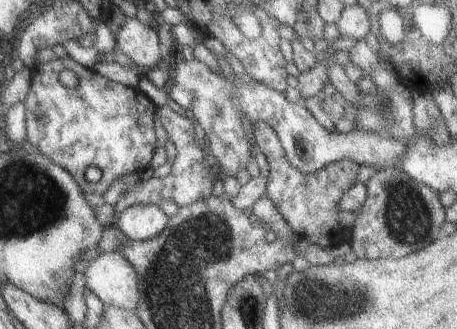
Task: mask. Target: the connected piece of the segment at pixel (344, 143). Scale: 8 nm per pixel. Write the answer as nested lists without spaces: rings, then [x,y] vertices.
[[[174,56],[167,64],[172,79],[172,87],[168,91],[168,97],[180,105],[182,109],[190,114],[190,118],[200,125],[204,131],[205,149],[208,153],[210,162],[216,163],[220,171],[226,176],[234,176],[239,168],[244,168],[248,158],[253,157],[253,153],[248,145],[248,138],[243,133],[244,121],[242,115],[248,119],[251,126],[256,121],[266,123],[271,127],[278,138],[279,144],[283,149],[284,157],[288,163],[298,171],[309,174],[318,171],[321,167],[336,160],[350,160],[359,166],[376,166],[379,168],[389,168],[392,166],[405,151],[405,142],[391,137],[381,138],[368,130],[352,130],[346,133],[328,132],[320,127],[310,112],[302,105],[301,101],[288,102],[284,95],[260,82],[254,81],[250,76],[237,77],[232,83],[220,75],[212,73],[206,65],[196,59],[185,60],[180,56]]]

